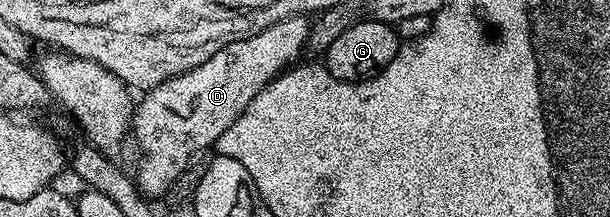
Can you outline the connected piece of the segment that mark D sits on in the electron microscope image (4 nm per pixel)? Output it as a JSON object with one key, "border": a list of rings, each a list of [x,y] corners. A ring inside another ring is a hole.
{"border":[[[299,16],[280,20],[280,24],[272,24],[272,28],[264,28],[264,32],[256,32],[256,36],[248,36],[248,40],[236,40],[220,52],[216,52],[207,62],[184,72],[175,78],[164,80],[156,88],[145,91],[137,99],[134,108],[134,121],[132,123],[132,138],[138,141],[142,149],[142,159],[138,162],[138,176],[136,185],[147,199],[155,200],[167,193],[170,185],[184,173],[191,169],[194,162],[206,149],[213,147],[232,128],[232,124],[256,100],[258,93],[270,85],[291,64],[297,63],[302,49],[307,49],[310,41],[311,23],[305,17]]]}

